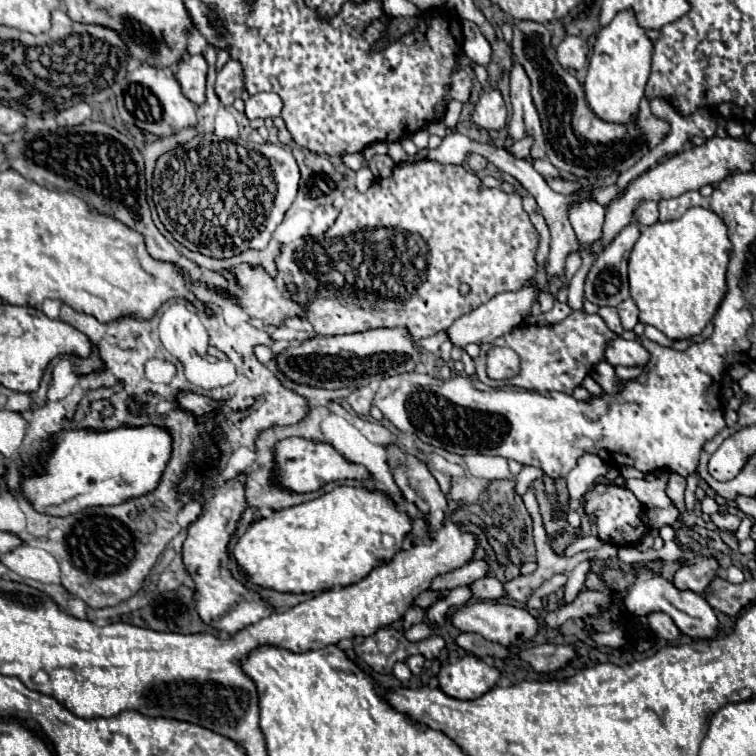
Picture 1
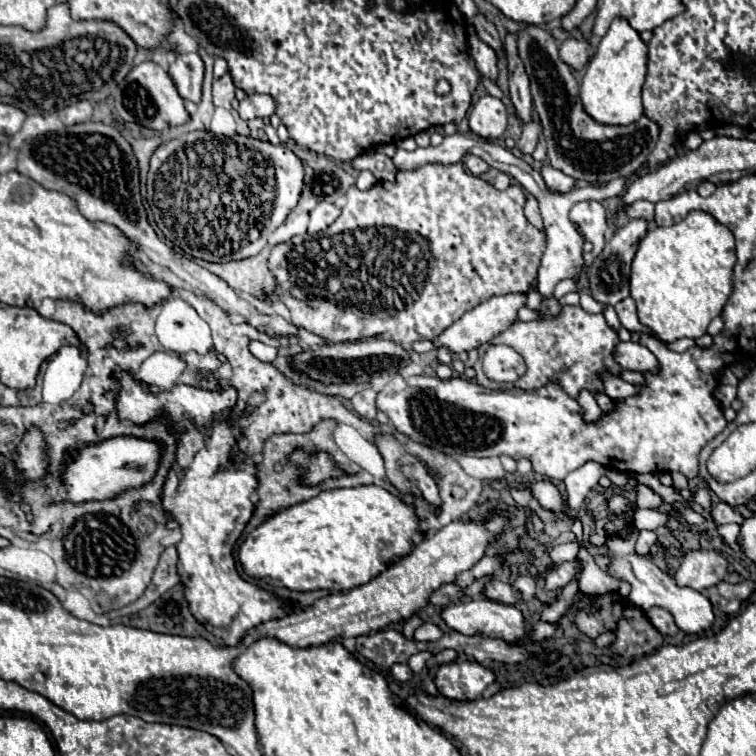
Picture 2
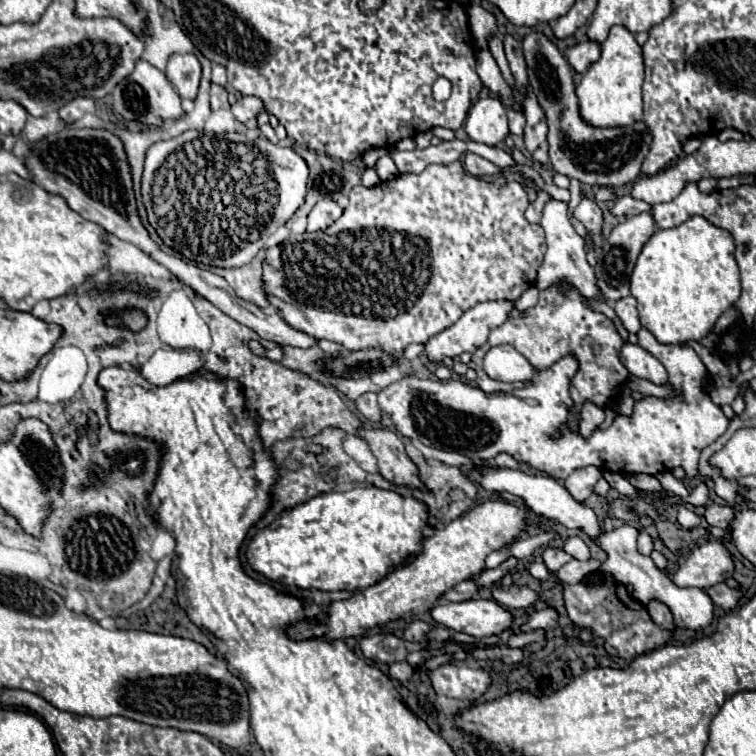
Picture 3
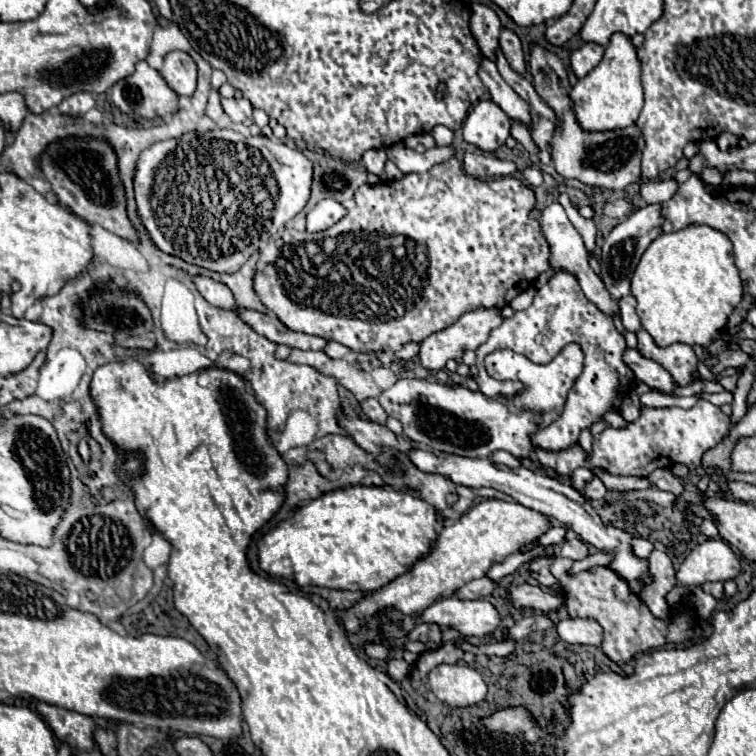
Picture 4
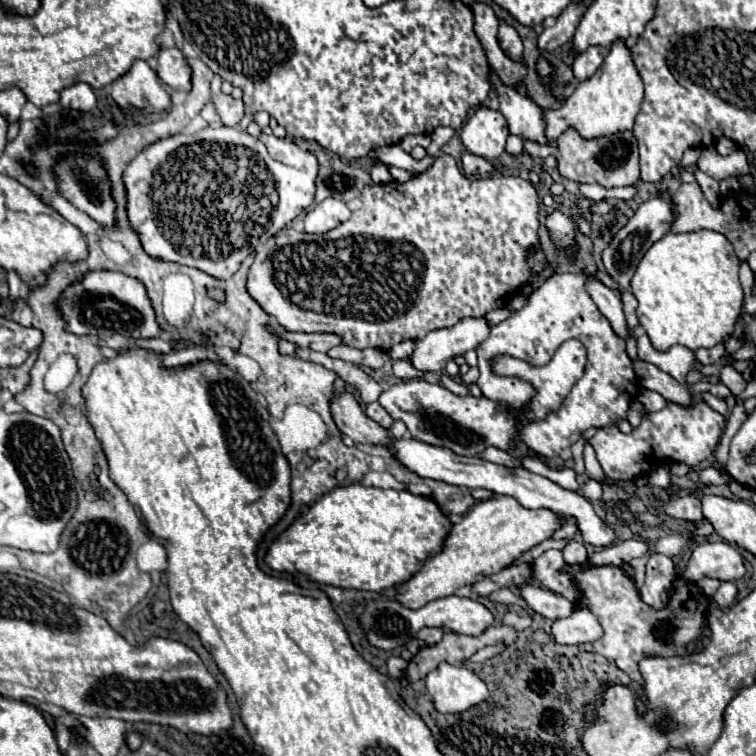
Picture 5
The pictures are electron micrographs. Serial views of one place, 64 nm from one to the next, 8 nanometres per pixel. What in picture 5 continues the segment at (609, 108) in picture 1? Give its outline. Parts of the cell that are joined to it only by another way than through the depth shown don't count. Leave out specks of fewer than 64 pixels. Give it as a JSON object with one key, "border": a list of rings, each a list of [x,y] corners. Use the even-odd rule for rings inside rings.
{"border":[[[614,42],[610,54],[604,58],[598,72],[588,80],[580,82],[580,86],[574,90],[574,94],[566,100],[566,104],[560,110],[544,112],[548,124],[546,134],[550,134],[550,138],[556,140],[562,132],[574,128],[582,138],[596,140],[602,136],[632,130],[640,102],[642,102],[642,80],[634,70],[630,50],[624,46],[624,42]]]}

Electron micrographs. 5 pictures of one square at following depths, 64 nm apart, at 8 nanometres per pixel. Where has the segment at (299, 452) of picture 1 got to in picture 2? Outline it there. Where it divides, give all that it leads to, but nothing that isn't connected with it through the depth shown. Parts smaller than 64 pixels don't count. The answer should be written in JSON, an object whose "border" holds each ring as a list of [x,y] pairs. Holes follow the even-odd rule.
{"border":[[[294,450],[292,458],[306,470],[306,474],[302,478],[304,484],[318,484],[318,482],[322,482],[322,480],[326,480],[330,476],[336,478],[336,476],[342,474],[334,466],[334,462],[328,458],[328,454],[324,454],[324,452],[318,452],[318,454],[310,456],[310,454],[304,454],[302,450]]]}

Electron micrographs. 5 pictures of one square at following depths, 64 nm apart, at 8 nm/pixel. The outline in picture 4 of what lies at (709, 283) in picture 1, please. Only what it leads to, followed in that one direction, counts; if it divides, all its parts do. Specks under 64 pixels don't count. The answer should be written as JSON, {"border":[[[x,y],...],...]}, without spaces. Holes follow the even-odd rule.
{"border":[[[688,226],[678,232],[660,234],[636,266],[632,276],[632,296],[638,300],[636,314],[640,316],[642,328],[654,338],[656,346],[664,348],[676,342],[702,348],[710,346],[726,328],[732,310],[742,300],[742,280],[734,264],[730,238],[710,226]]]}

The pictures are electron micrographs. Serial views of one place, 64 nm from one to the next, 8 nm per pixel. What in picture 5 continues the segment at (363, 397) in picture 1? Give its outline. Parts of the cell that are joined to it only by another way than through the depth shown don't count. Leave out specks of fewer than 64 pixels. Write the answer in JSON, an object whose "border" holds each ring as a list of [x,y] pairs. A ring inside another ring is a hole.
{"border":[[[374,402],[374,404],[368,404],[366,406],[366,414],[374,420],[374,422],[378,422],[382,428],[386,428],[386,430],[390,430],[390,426],[392,426],[392,418],[390,418],[390,414],[378,404],[378,402]]]}

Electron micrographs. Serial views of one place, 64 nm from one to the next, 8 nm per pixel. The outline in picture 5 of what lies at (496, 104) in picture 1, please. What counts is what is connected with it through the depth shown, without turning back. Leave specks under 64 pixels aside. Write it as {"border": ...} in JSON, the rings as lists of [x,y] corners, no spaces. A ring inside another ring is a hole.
{"border":[[[480,106],[462,128],[464,146],[486,160],[496,160],[506,146],[508,126],[498,110]]]}

